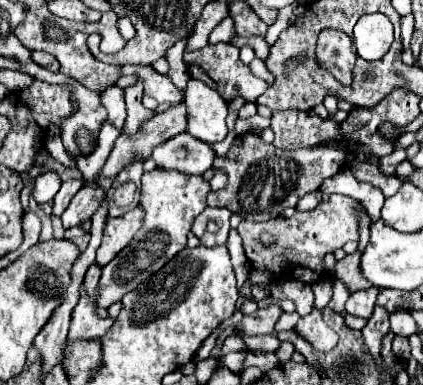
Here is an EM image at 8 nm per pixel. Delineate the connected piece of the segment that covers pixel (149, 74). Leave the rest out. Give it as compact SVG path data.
M127 65L122 68L122 72L142 76L146 80L146 94L156 98L162 106L174 106L184 100L184 92L176 88L168 76L158 74L152 66Z

